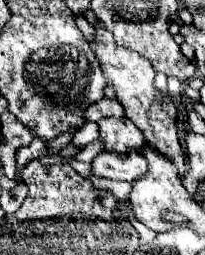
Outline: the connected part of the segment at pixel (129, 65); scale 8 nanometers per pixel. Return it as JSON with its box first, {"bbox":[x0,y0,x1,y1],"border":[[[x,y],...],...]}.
{"bbox":[90,20,180,160],"border":[[[98,20],[94,24],[94,36],[90,42],[90,48],[94,48],[94,54],[102,66],[102,72],[106,74],[106,84],[114,88],[116,100],[124,106],[126,116],[144,132],[144,138],[158,146],[162,154],[166,154],[170,160],[174,160],[174,148],[180,148],[178,142],[178,128],[176,128],[176,106],[170,98],[162,100],[162,94],[154,88],[154,70],[146,58],[142,58],[138,52],[118,48],[114,44],[114,36],[106,26],[102,26]]]}

